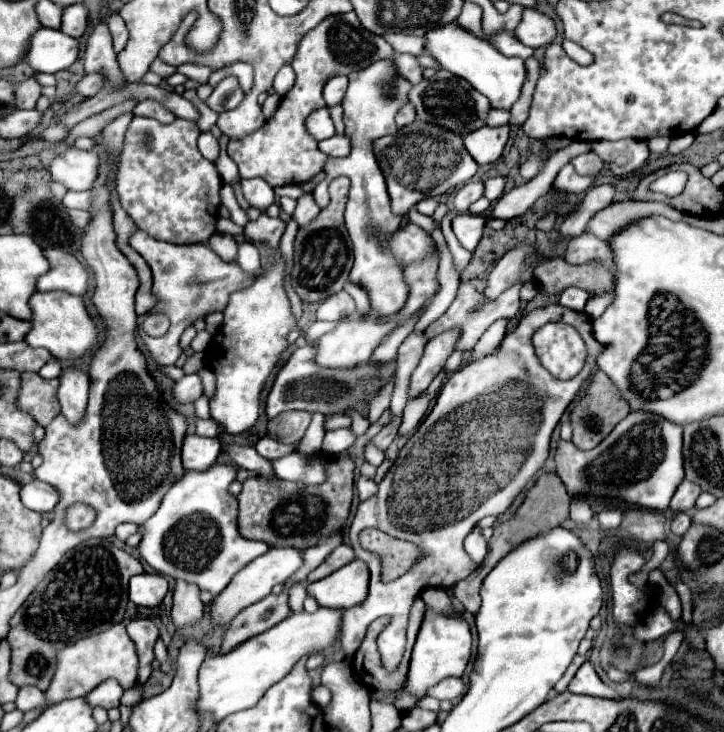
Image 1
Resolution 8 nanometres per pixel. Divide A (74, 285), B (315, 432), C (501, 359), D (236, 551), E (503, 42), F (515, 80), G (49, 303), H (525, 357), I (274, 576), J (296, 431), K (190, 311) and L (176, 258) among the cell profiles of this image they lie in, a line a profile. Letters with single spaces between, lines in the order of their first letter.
A
B
C H
D
E
F
G
I
J
K L

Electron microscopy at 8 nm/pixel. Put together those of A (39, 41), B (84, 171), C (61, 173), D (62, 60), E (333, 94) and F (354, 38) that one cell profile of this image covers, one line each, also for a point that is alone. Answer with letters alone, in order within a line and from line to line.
A D
B C
E
F

